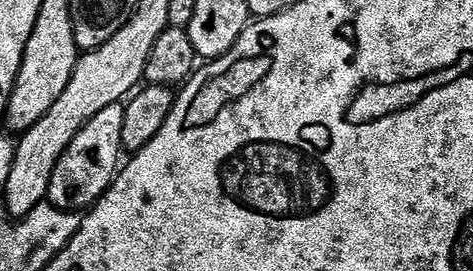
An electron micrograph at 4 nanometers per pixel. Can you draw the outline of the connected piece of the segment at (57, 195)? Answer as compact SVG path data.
M124 104L103 107L103 111L92 117L83 127L83 131L79 131L79 135L71 139L71 147L63 151L55 167L55 175L51 175L48 204L68 213L81 213L96 205L99 198L108 191L123 161L121 140L124 114Z

